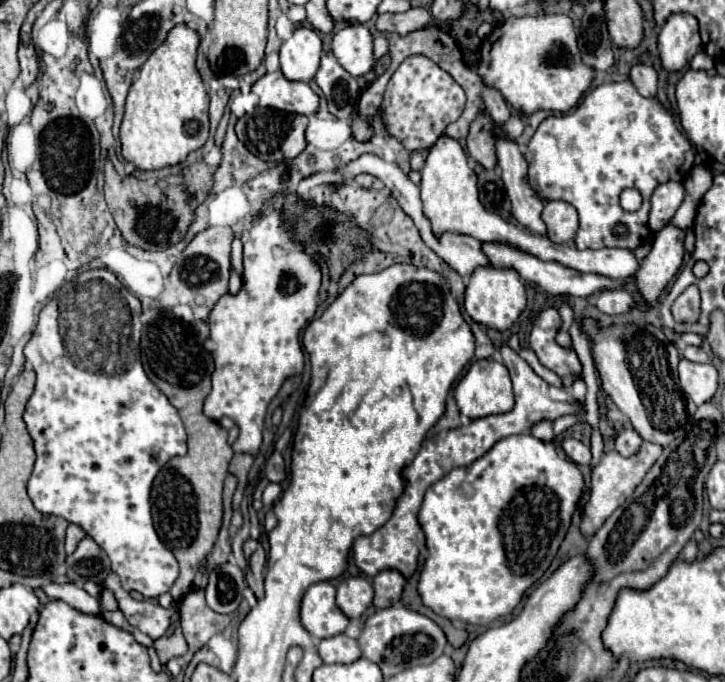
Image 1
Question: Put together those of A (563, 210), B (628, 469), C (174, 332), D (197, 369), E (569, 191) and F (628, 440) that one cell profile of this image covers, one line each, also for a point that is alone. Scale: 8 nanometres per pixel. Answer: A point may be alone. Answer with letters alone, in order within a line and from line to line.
A
B
C D
E
F

